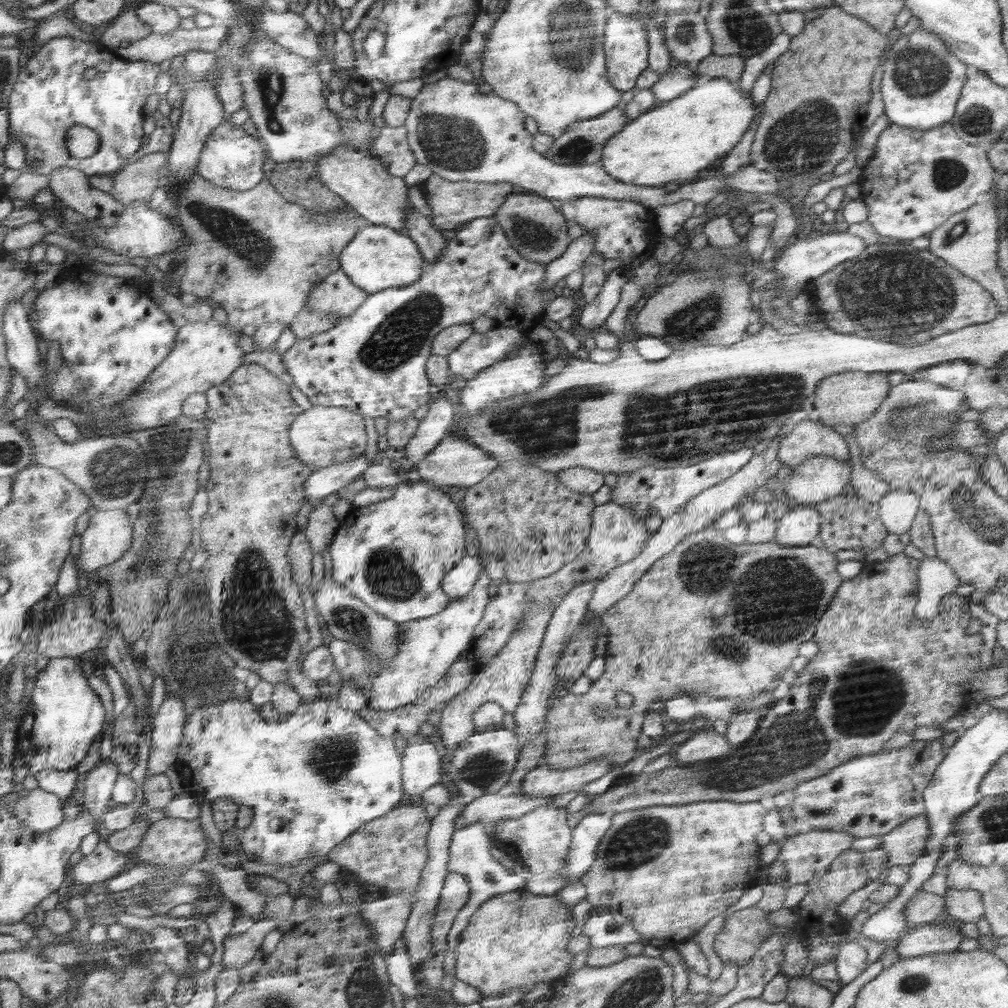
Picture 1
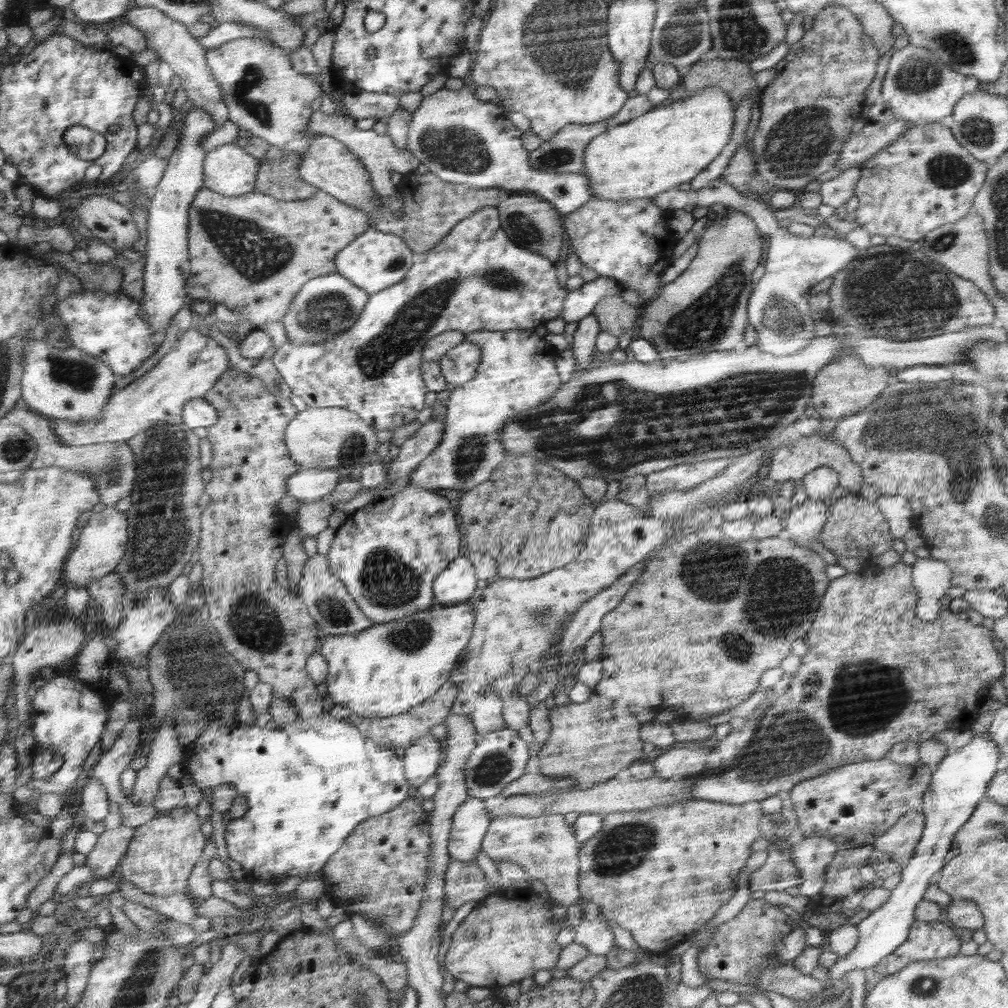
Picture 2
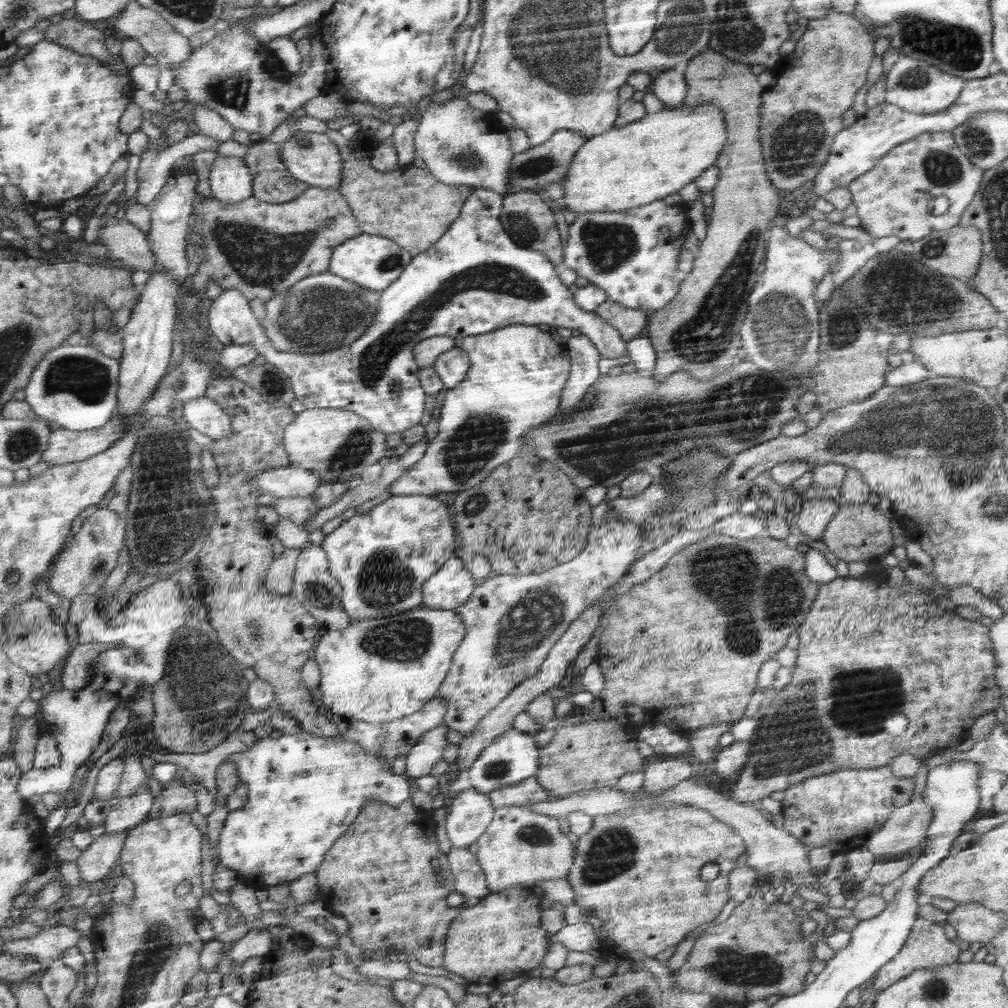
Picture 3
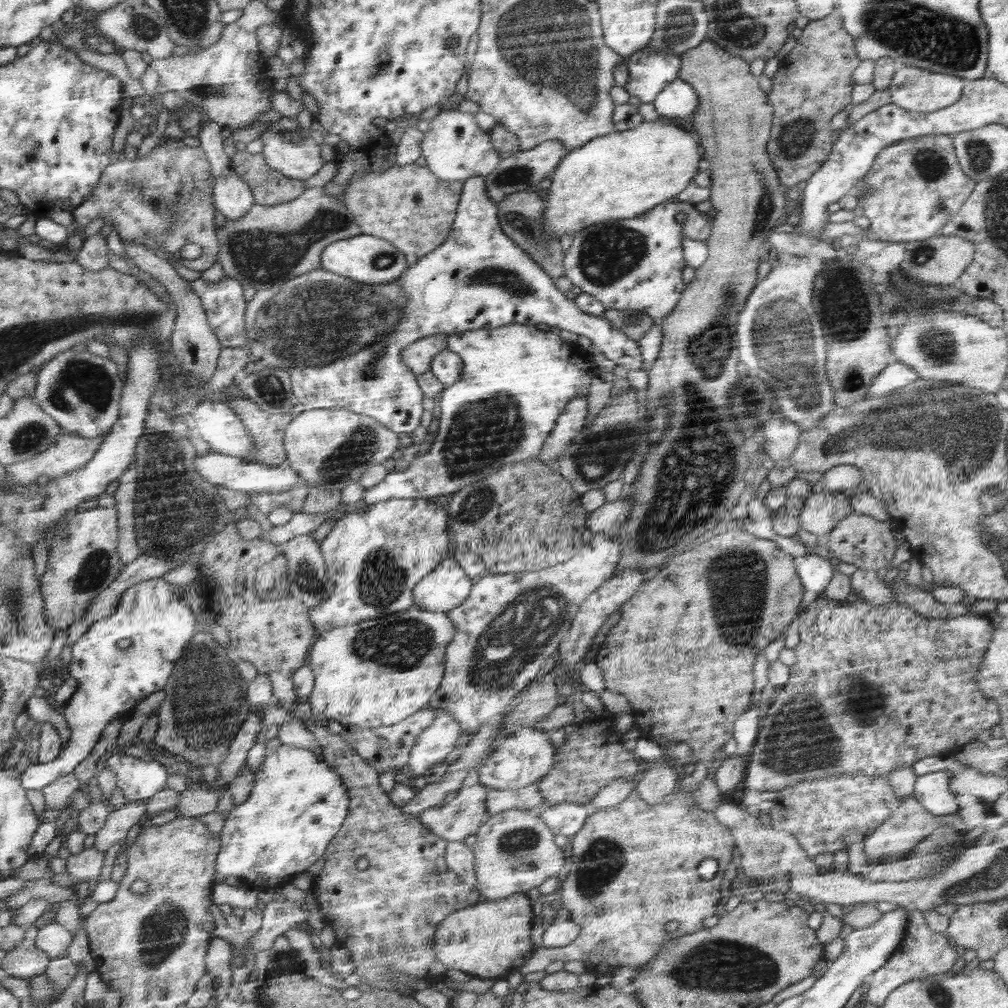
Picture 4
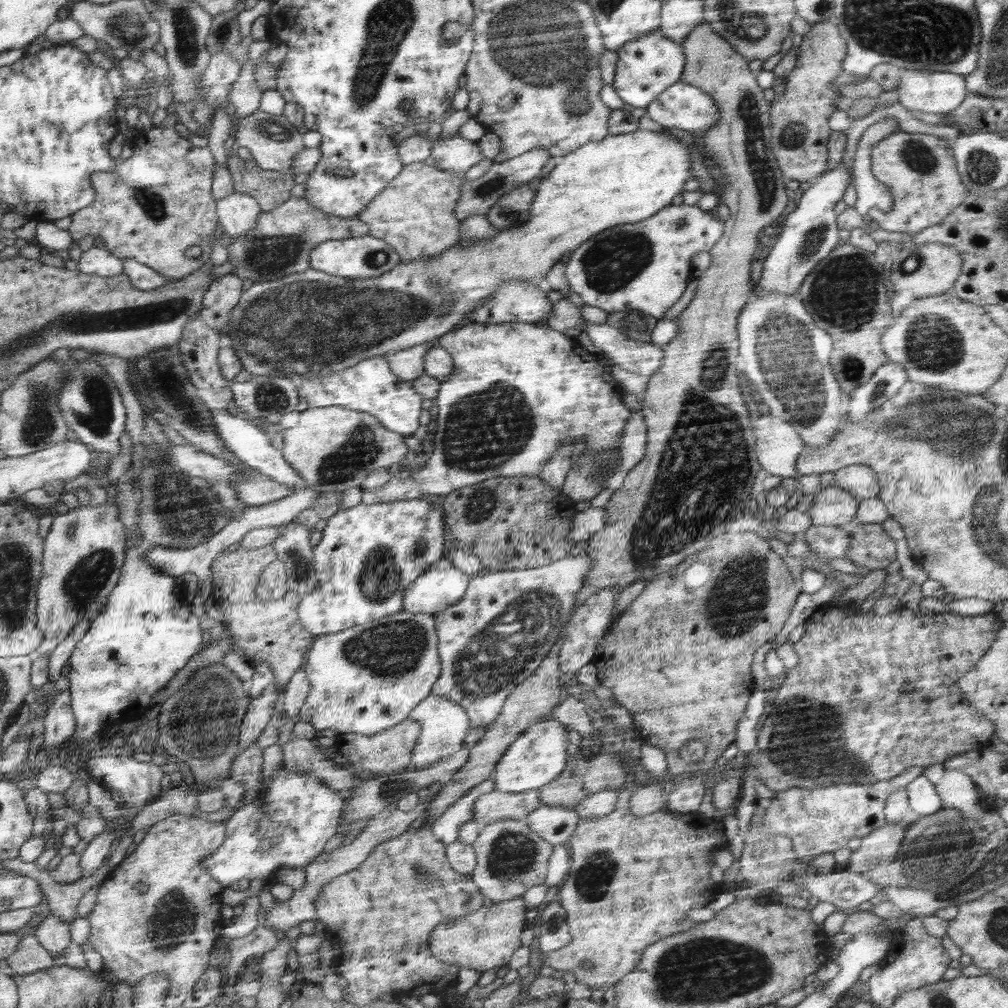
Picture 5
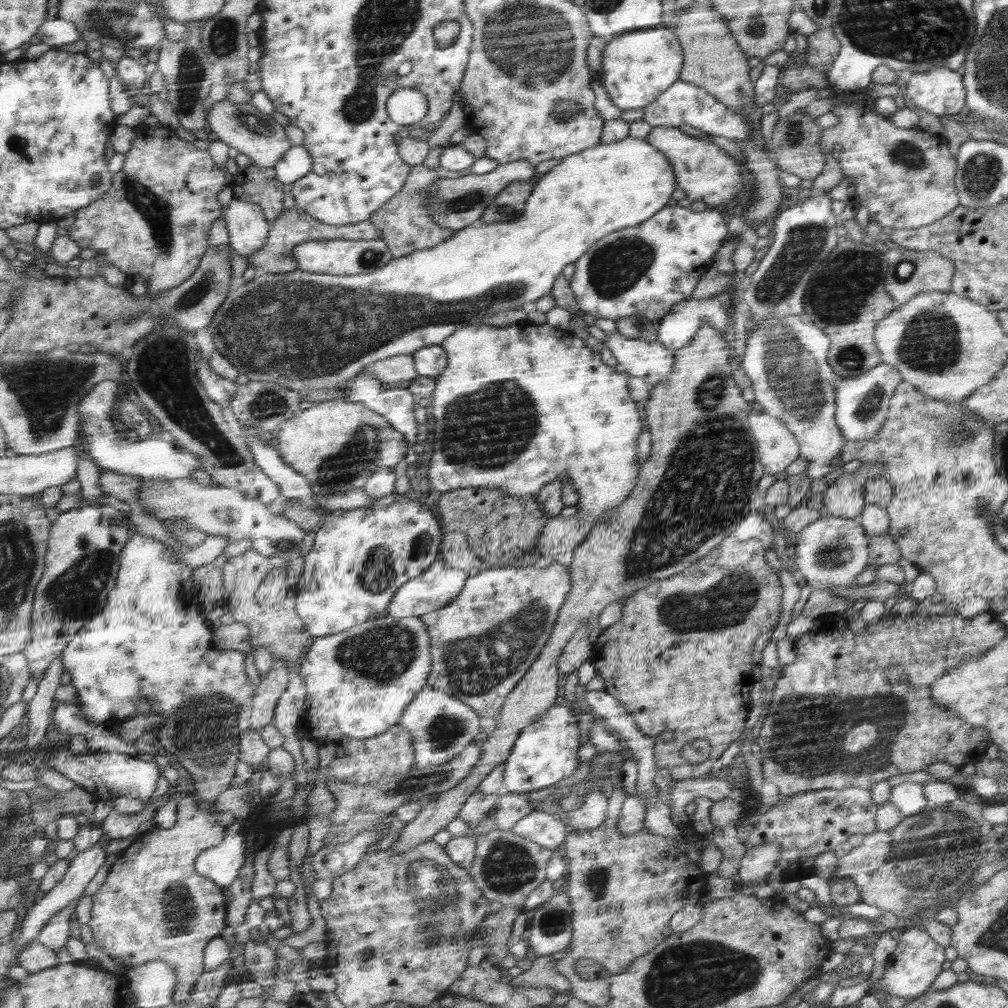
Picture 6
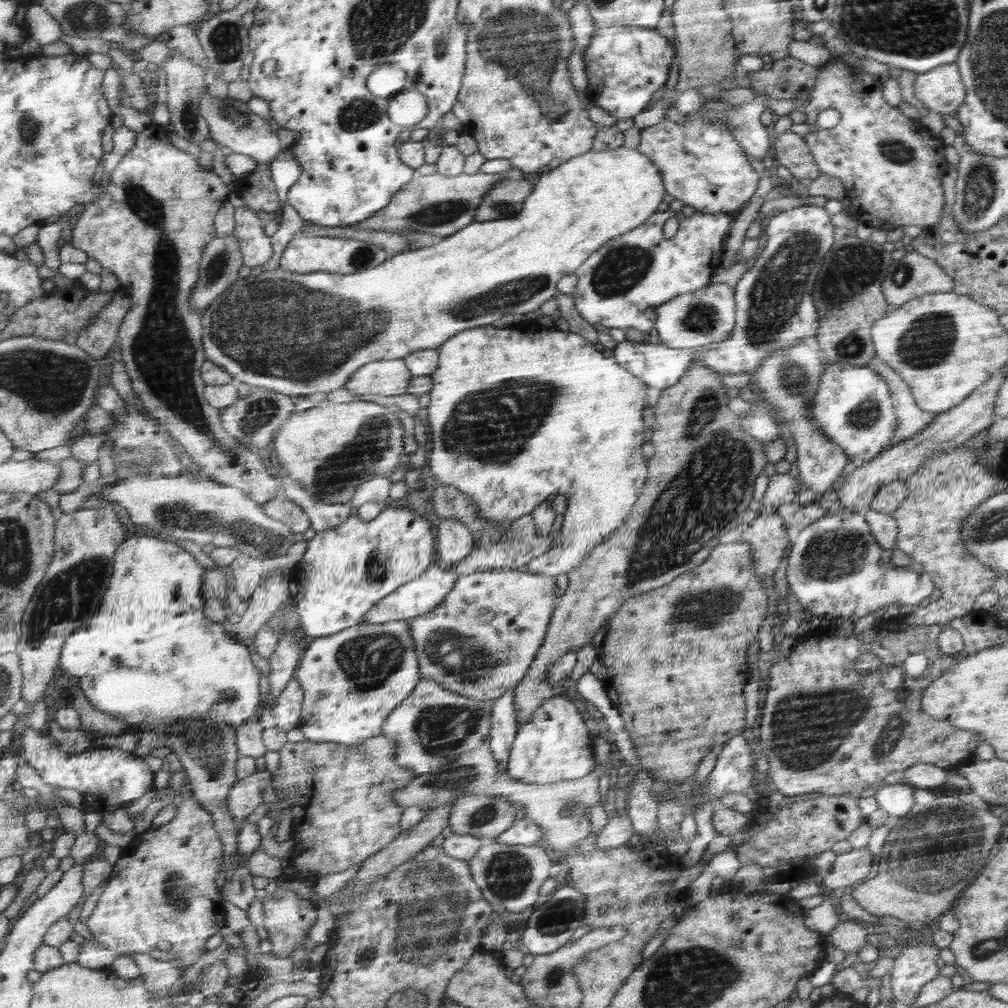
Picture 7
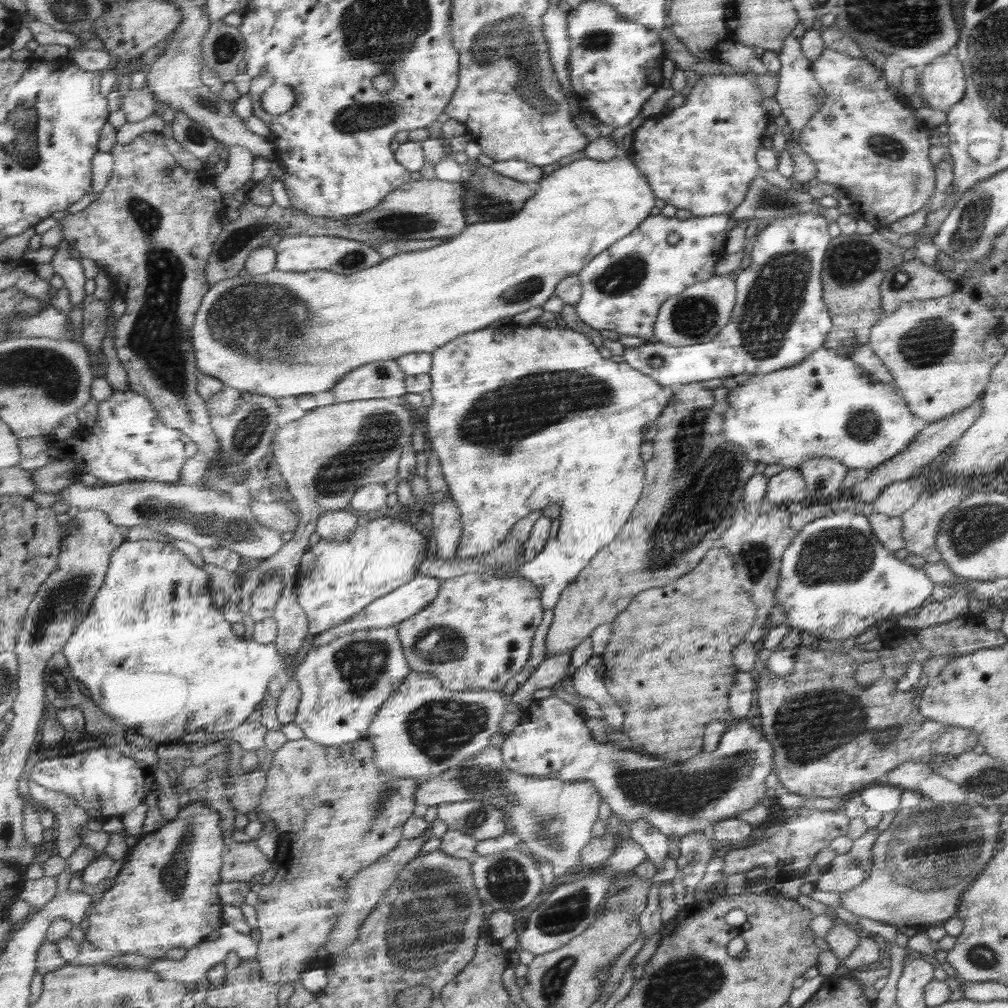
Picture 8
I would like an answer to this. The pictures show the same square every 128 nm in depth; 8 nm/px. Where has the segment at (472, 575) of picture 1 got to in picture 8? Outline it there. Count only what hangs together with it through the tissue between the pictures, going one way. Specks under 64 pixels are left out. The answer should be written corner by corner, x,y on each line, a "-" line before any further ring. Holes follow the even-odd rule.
416,575
416,578
412,578
408,582
408,586
402,586
400,590
392,590
392,594
384,594
384,598
377,598
376,602
371,602
372,606
368,606
368,610
360,610
360,614
356,614
356,618
352,618
352,622
344,622
343,625
336,626
335,629
314,635
314,642
312,642
309,650
356,631
397,626
400,622
424,610
428,604
432,604
433,598
438,595
438,590
440,590
443,582
442,579
430,577
429,575

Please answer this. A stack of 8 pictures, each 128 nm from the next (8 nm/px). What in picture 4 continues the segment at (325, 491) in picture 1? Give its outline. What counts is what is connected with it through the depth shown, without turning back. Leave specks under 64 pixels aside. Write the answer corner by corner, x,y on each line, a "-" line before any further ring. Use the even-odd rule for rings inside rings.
210,452
200,456
195,460
195,465
199,473
208,479
208,482
213,485
221,485
226,489
236,490
236,492
266,493
270,491
271,493
281,493
292,487
298,477
295,470
287,463
272,467
264,463
242,462
239,457
218,452

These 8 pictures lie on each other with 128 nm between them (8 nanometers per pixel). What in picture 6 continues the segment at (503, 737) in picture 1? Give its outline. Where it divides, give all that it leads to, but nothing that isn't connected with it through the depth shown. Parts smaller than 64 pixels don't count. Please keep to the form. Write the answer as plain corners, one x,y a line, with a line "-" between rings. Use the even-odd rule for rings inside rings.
562,703
551,706
541,717
519,733
519,738
505,761
503,791
522,792
548,788
568,778
578,768
580,728
571,708

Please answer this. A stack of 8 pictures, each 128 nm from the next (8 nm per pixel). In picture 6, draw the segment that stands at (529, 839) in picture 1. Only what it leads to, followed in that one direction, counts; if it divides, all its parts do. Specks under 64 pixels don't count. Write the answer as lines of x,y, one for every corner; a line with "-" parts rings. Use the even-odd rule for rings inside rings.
496,829
476,837
475,857
467,870
480,890
483,890
488,900
500,902
503,906
525,906
532,890
547,879
545,868
553,850
516,836
512,830

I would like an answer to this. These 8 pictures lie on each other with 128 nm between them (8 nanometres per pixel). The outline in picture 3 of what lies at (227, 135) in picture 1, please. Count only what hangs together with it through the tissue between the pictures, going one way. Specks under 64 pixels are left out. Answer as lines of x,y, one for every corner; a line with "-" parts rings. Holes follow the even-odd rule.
218,153
210,180
215,198
230,205
253,196
254,175
243,158
226,157

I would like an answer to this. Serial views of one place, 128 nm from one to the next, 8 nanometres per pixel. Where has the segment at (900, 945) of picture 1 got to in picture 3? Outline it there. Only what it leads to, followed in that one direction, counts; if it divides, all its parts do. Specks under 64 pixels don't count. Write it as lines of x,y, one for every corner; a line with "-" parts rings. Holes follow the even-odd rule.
919,917
900,952
876,973
876,978
874,978
874,983
872,984
872,992
879,994
889,986
894,985
895,982
903,980
904,977
920,968
934,968
935,966
946,966
946,964
956,963
958,956
960,956
958,945
958,943
954,944
954,941
950,942
946,938
942,925
932,924
932,921

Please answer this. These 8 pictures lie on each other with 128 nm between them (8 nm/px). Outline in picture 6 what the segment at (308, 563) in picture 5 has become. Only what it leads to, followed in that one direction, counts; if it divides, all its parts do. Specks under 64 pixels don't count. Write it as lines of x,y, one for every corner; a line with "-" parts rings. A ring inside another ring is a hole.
192,477
183,479
163,479
155,482
151,489
144,489
141,492
141,502
153,512
161,521
165,521
167,526
177,524
183,528
195,528
207,532
212,536
229,536
232,541
248,540
252,543
252,551
257,551
266,557
283,557
288,560
288,584
294,588
300,582
300,576
304,572
304,557
301,557
302,539
306,535
297,524
282,515
276,516
271,513
269,506
260,503
248,495
240,492
237,488
228,488
224,485
200,484

